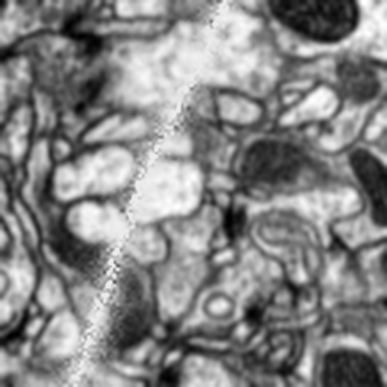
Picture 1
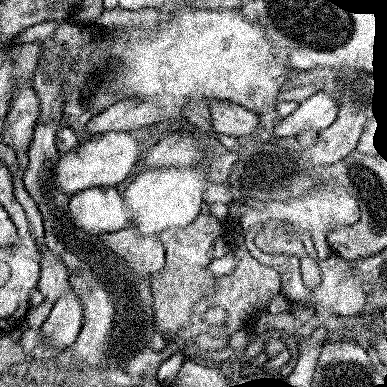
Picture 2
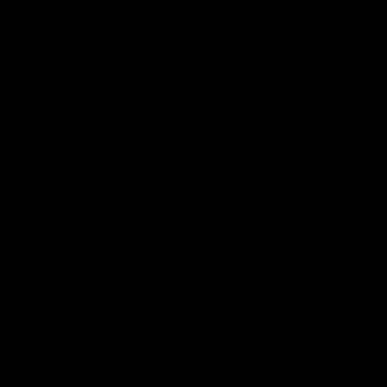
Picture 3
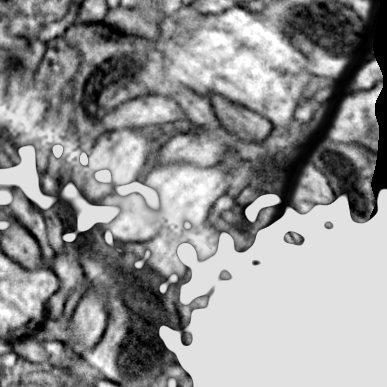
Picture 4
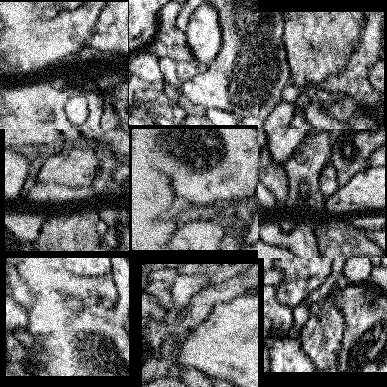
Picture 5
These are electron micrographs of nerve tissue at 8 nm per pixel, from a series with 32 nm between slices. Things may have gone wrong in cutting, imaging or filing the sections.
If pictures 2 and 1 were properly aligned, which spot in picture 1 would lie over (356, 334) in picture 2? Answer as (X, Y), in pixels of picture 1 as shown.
(360, 324)

